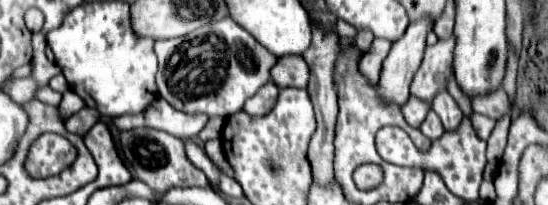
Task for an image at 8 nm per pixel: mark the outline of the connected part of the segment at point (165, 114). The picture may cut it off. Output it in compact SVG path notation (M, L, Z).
M158 98L152 106L148 106L144 112L134 114L134 116L120 116L114 118L114 124L122 130L132 130L132 128L154 128L154 130L164 130L168 134L174 134L178 138L190 138L196 136L204 124L208 122L208 116L204 114L184 114L180 110L174 110L166 100Z

